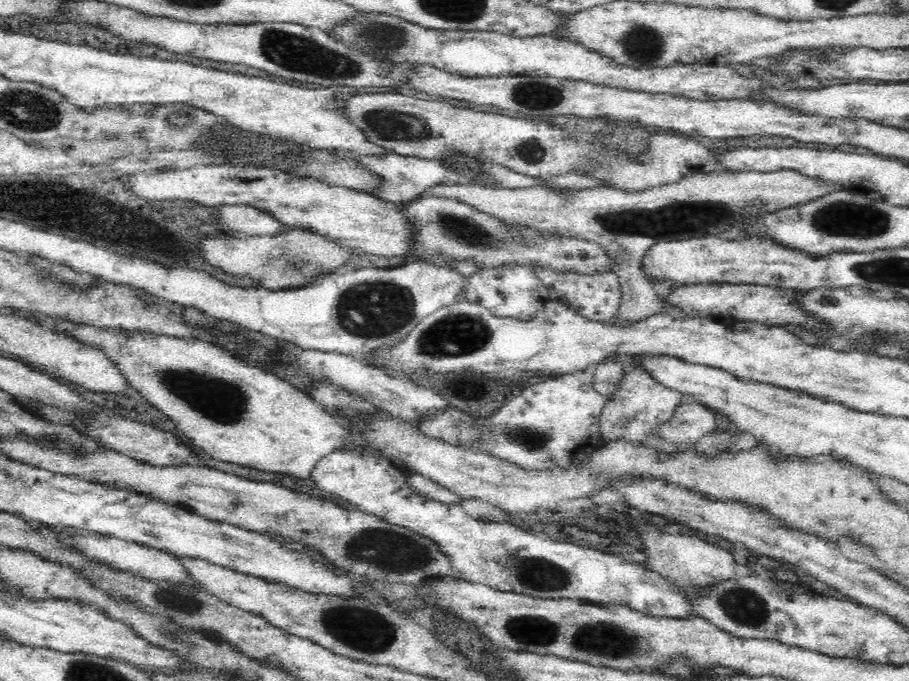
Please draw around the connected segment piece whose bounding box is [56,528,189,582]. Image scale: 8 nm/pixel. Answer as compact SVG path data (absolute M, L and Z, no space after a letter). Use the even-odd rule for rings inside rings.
M56 528L62 529L66 533L66 539L72 537L72 541L76 543L77 546L85 547L86 555L90 556L90 559L98 560L98 563L110 564L110 567L116 567L120 570L132 570L133 574L144 575L146 578L168 578L170 582L188 582L188 573L186 569L180 566L177 562L176 556L172 555L168 551L158 550L152 547L147 547L136 542L122 540L119 538L114 538L110 535L102 535L90 531L74 530L69 528Z

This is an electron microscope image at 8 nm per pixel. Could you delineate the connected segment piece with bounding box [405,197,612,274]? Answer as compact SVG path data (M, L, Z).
M417 197L407 202L405 210L410 219L416 219L425 228L422 247L428 253L440 251L453 258L474 258L481 262L481 268L506 266L521 263L524 266L552 266L554 270L581 271L594 274L595 271L608 271L612 262L606 251L596 242L547 235L530 228L508 227L498 219L470 208L460 201L442 197Z

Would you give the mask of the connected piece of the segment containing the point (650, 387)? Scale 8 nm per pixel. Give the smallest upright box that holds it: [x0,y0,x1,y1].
[600,356,682,444]

